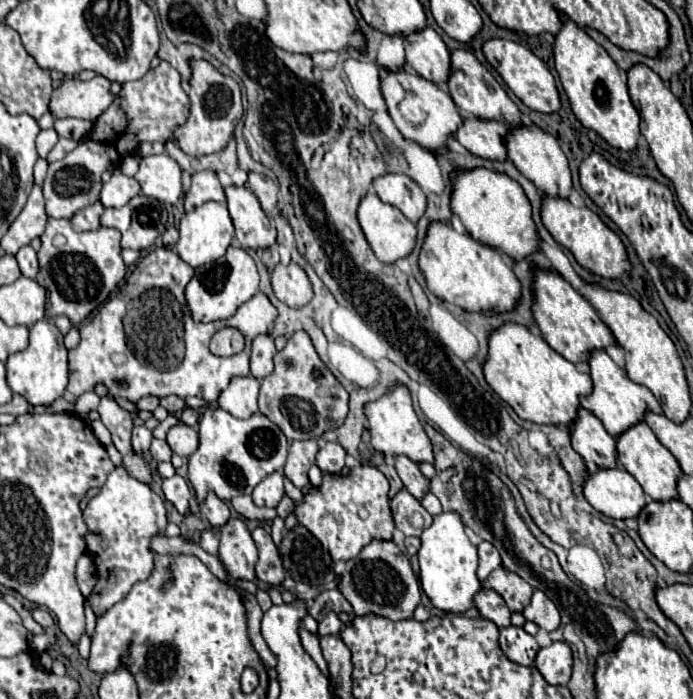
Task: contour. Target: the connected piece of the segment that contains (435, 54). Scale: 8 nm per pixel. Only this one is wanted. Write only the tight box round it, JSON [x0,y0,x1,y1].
[404,29,452,85]

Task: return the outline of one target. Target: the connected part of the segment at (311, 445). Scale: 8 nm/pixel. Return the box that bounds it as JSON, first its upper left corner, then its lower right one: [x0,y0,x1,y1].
[284,439,318,487]

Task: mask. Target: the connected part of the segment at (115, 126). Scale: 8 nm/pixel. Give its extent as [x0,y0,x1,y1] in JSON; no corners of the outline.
[44,61,190,219]

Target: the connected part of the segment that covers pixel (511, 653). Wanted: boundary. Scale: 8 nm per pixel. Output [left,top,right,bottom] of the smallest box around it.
[498,625,540,667]

